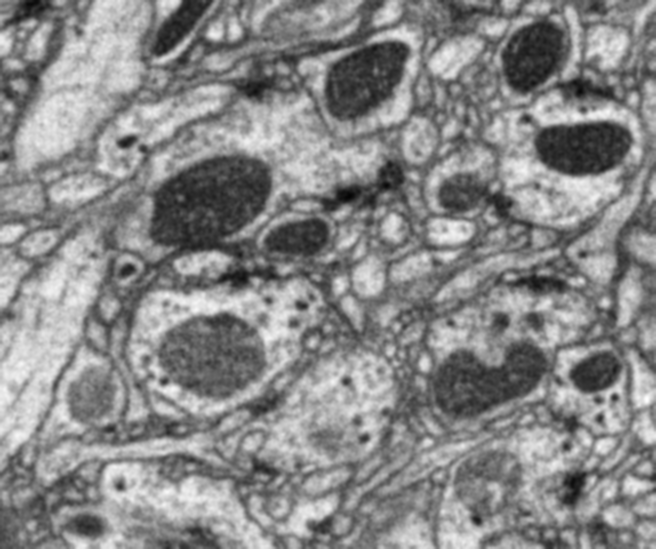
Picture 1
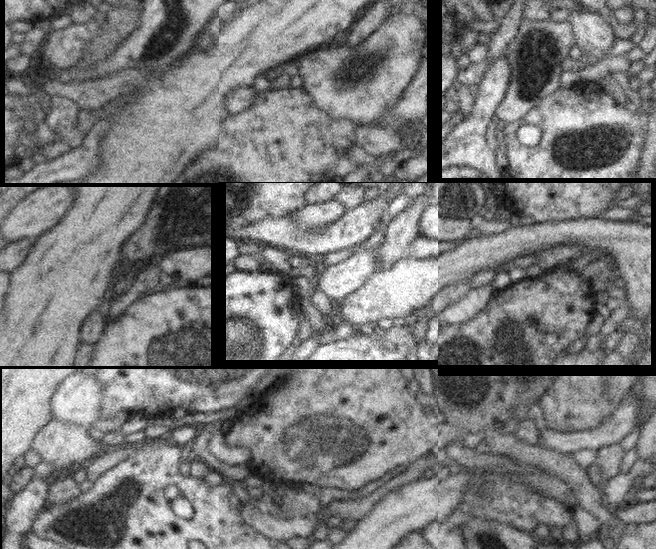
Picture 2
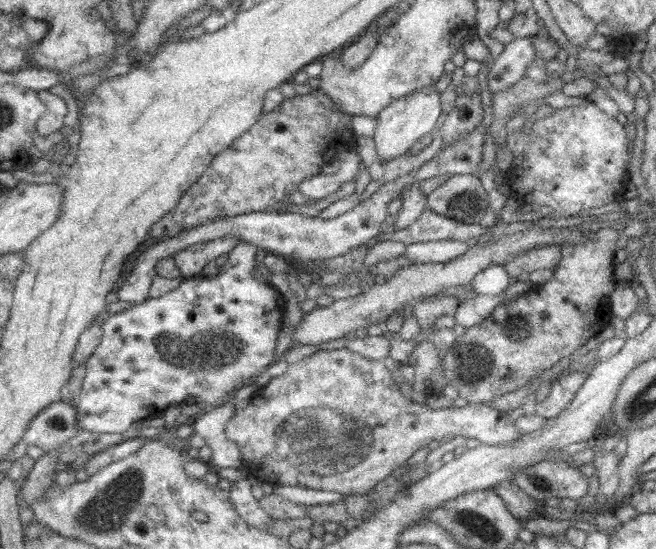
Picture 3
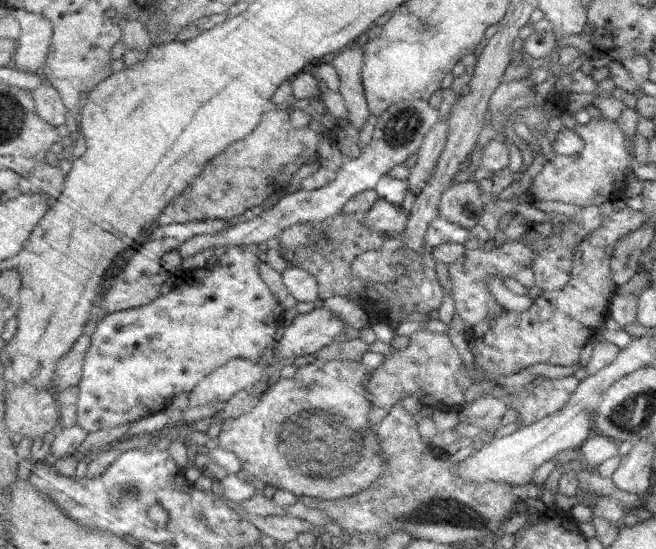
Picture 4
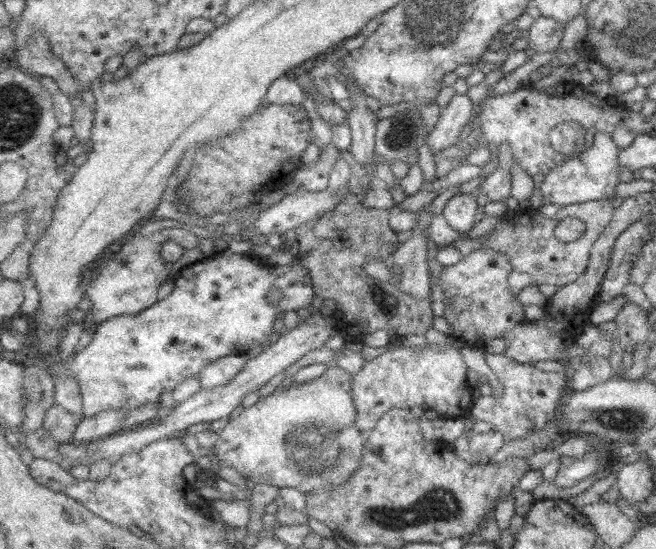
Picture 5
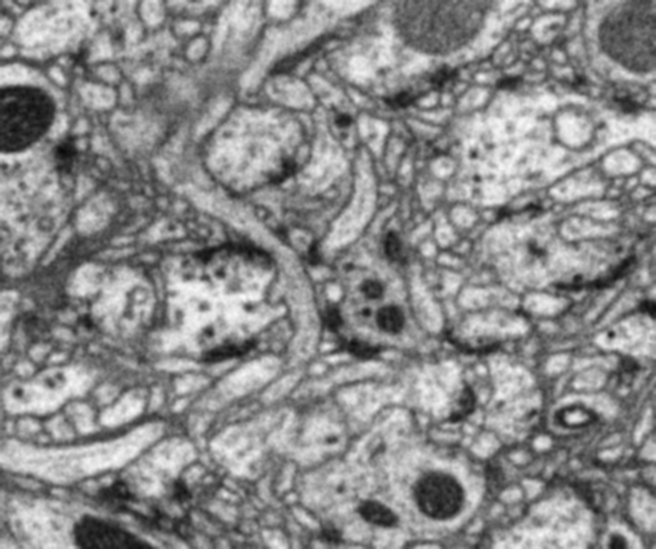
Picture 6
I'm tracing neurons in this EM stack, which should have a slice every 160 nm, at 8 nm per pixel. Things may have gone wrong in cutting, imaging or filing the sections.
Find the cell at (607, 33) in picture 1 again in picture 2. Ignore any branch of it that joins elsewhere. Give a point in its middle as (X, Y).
(594, 35)

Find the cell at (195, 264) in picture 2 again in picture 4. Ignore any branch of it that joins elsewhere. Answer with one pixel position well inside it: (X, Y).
(399, 131)

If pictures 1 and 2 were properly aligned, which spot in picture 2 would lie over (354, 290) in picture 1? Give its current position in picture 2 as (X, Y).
(361, 284)

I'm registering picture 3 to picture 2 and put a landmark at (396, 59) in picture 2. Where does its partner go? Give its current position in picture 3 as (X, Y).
(407, 60)

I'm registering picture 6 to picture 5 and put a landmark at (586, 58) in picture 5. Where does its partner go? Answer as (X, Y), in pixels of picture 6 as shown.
(586, 58)

